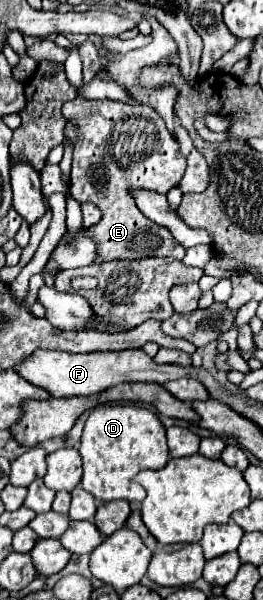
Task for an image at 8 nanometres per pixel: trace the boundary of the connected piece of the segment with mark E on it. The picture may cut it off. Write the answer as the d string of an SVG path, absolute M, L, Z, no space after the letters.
M83 96L65 102L63 116L71 118L81 134L81 140L73 152L69 190L77 202L93 202L103 212L103 218L95 226L83 230L83 234L91 234L97 244L97 258L93 264L113 260L139 260L149 256L169 256L175 260L183 260L185 248L175 242L173 234L167 228L145 218L145 214L135 206L135 198L131 196L131 192L137 188L167 194L175 184L181 182L185 174L185 158L179 152L177 140L165 128L165 122L149 106L127 106L119 100L85 100Z

